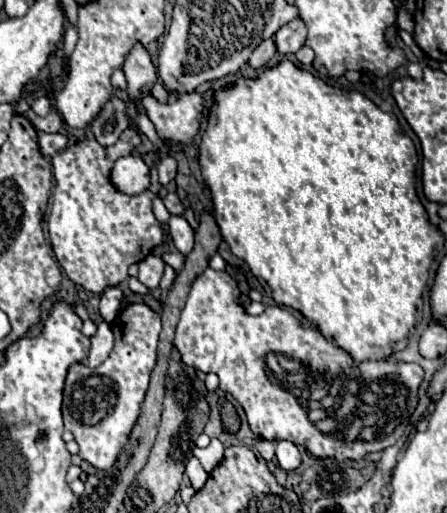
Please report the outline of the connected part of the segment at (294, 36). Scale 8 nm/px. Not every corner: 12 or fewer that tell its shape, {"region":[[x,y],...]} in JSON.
{"region":[[292,19],[274,35],[280,55],[304,45],[304,21]]}

